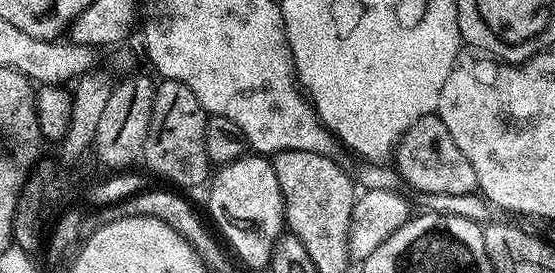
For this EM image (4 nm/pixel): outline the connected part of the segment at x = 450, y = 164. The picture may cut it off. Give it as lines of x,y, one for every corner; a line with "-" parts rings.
435,113
425,115
407,129
397,145
396,159
395,170
405,178
406,184
425,195
469,195
478,190
475,168
460,151
459,145
455,145
447,125
443,125

